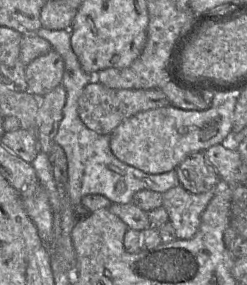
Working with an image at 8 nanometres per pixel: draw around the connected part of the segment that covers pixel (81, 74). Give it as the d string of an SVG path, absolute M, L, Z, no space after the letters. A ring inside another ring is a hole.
M41 27L35 32L42 39L47 40L64 61L64 74L61 82L66 90L66 103L63 108L63 117L58 132L54 138L63 150L67 160L67 197L71 207L81 203L81 199L90 194L99 194L107 197L112 203L127 204L132 202L134 194L149 189L164 193L180 185L177 171L165 173L146 173L119 160L111 151L110 136L98 134L87 128L78 115L78 98L84 87L92 82L94 75L86 73L78 61L71 47L69 30L49 30Z

